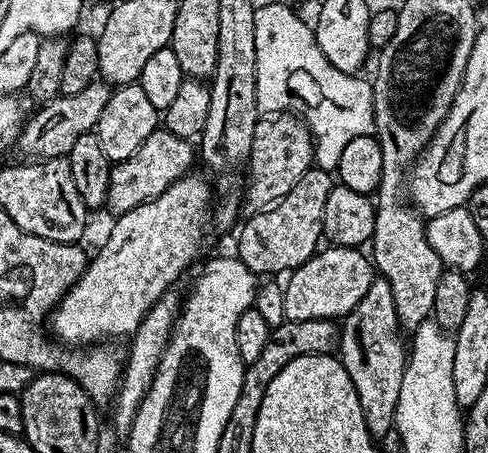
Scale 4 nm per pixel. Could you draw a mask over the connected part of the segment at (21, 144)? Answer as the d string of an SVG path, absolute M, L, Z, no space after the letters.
M95 81L88 85L88 89L83 89L80 93L72 93L71 95L63 95L59 94L57 97L50 100L49 103L43 103L41 106L37 108L38 112L31 114L29 118L27 118L26 122L23 124L22 132L18 134L16 140L16 151L19 151L19 156L25 157L30 161L41 161L43 159L61 159L63 157L69 156L70 150L72 149L72 145L76 145L76 137L80 137L81 135L91 134L97 128L98 122L100 121L100 113L104 113L104 105L108 105L108 101L110 100L110 92L111 88L107 86L105 82Z

